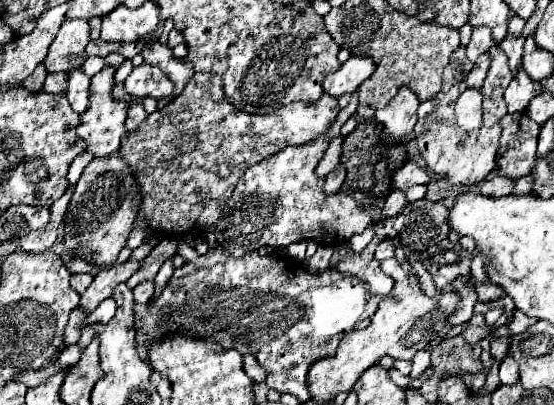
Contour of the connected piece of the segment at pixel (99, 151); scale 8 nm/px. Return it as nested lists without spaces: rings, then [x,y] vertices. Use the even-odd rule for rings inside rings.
[[[107,66],[99,74],[91,78],[91,88],[89,88],[89,110],[81,116],[81,124],[77,126],[77,134],[81,140],[87,144],[87,152],[93,154],[95,158],[105,158],[109,154],[115,154],[119,150],[119,144],[125,136],[125,118],[127,118],[127,102],[117,102],[111,98],[111,88],[113,88],[113,74],[115,68]]]

